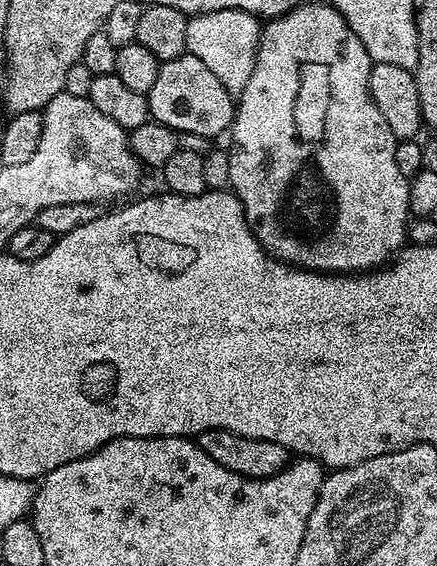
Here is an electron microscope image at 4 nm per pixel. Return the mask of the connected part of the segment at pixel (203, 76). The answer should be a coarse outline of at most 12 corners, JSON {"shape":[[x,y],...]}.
{"shape":[[189,53],[162,63],[151,118],[215,140],[236,99]]}

